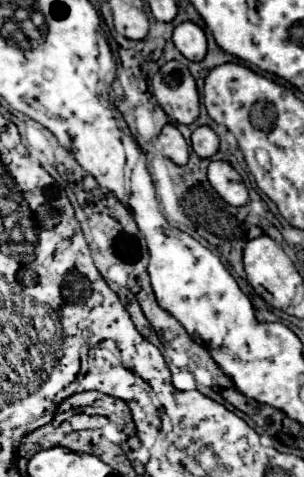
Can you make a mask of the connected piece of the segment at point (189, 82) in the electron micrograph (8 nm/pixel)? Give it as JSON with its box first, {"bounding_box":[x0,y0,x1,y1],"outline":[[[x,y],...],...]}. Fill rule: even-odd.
{"bounding_box":[152,61,200,125],"outline":[[[168,61],[152,79],[154,97],[164,113],[176,121],[190,125],[200,113],[200,101],[194,77],[180,61]]]}

